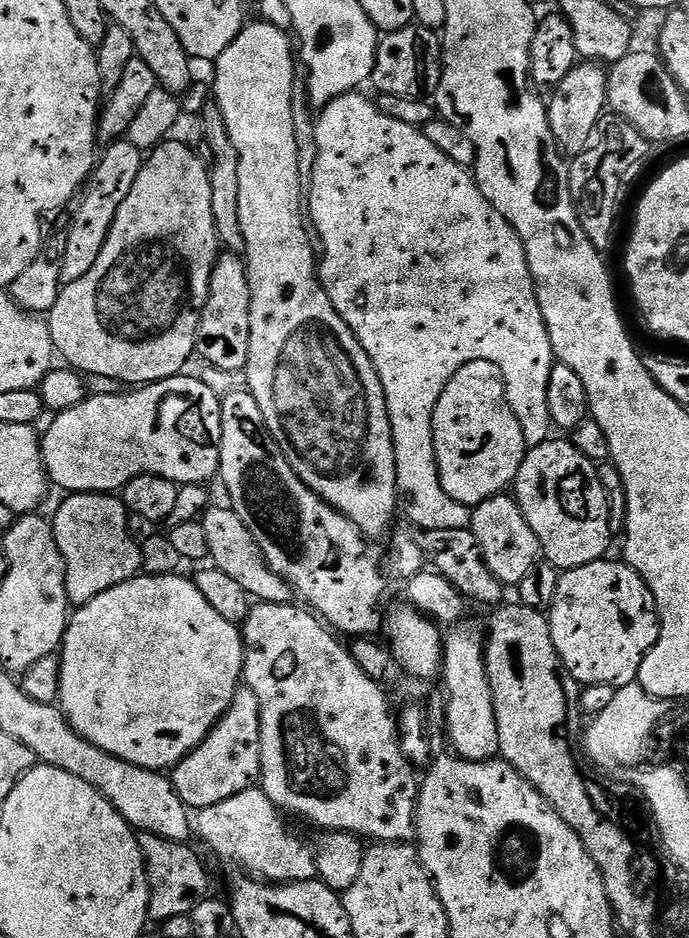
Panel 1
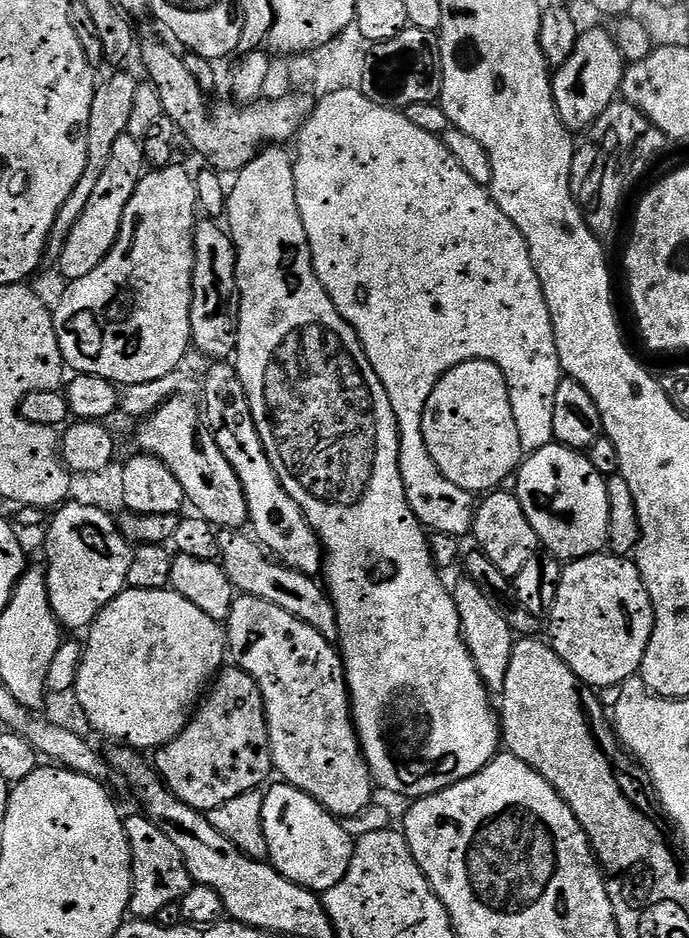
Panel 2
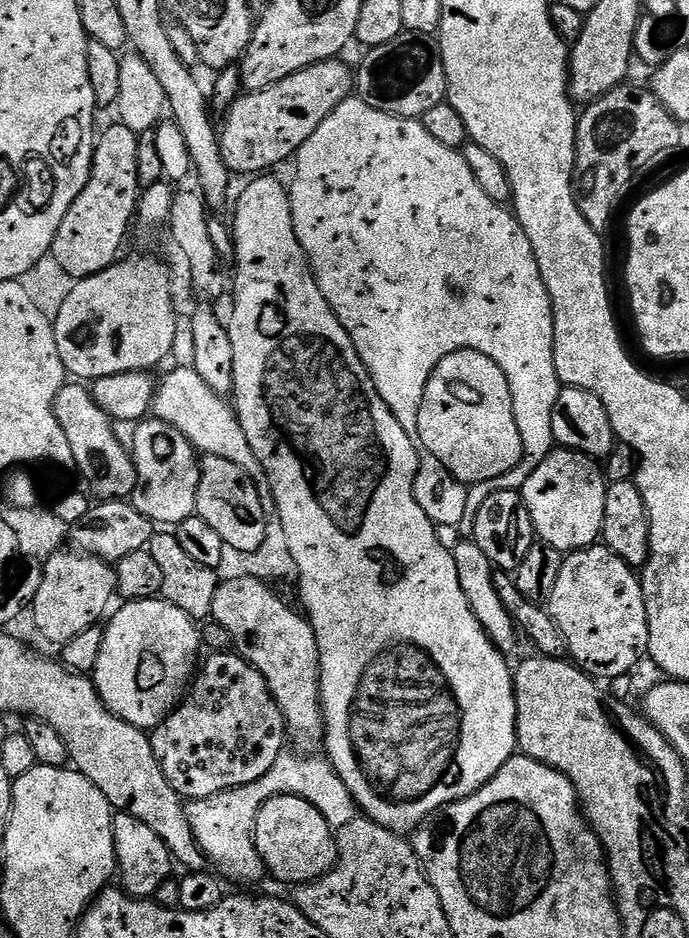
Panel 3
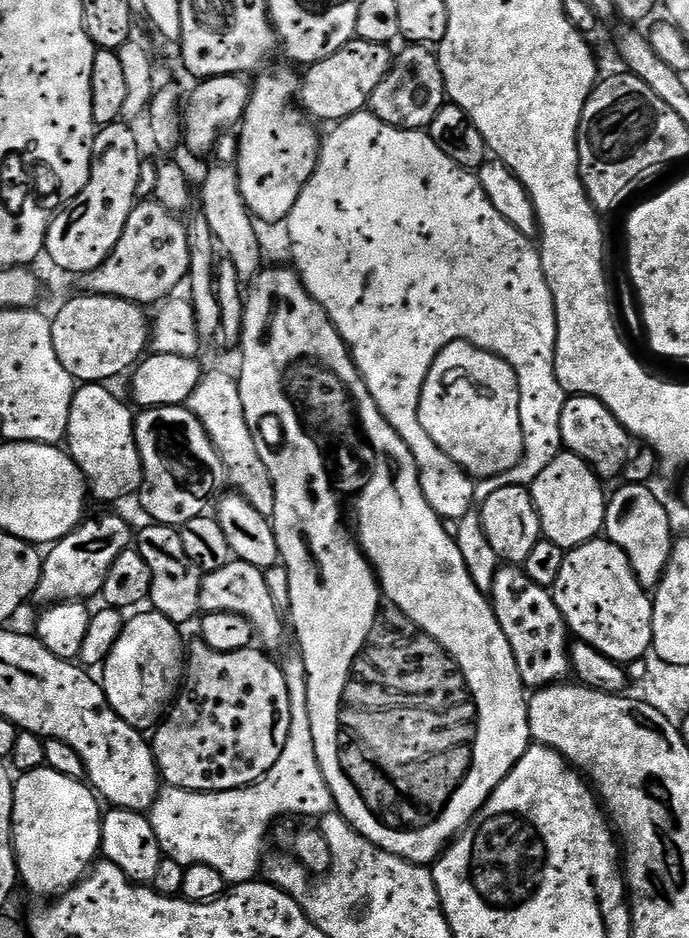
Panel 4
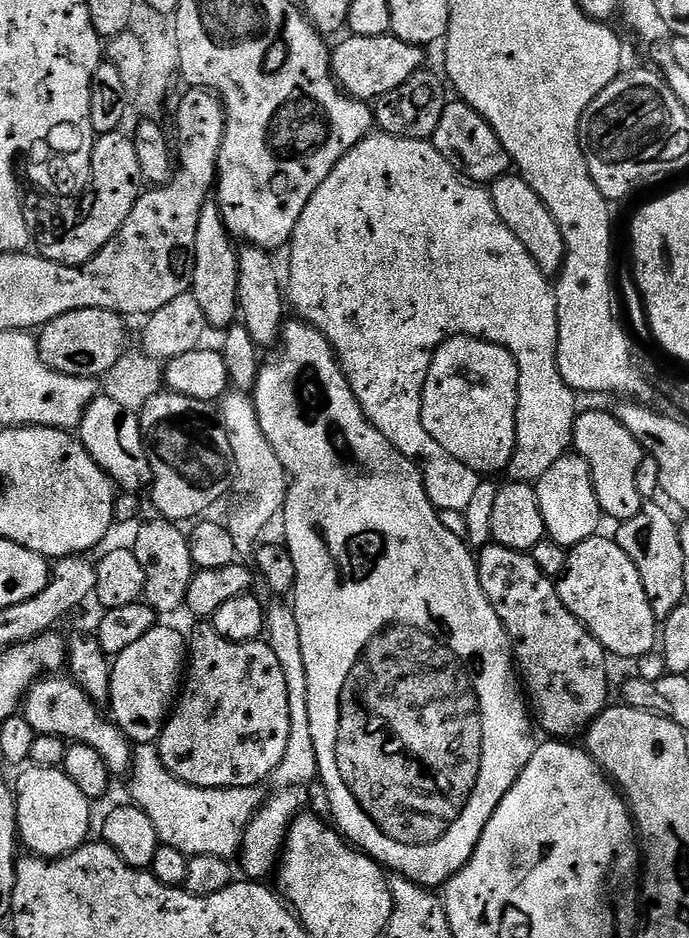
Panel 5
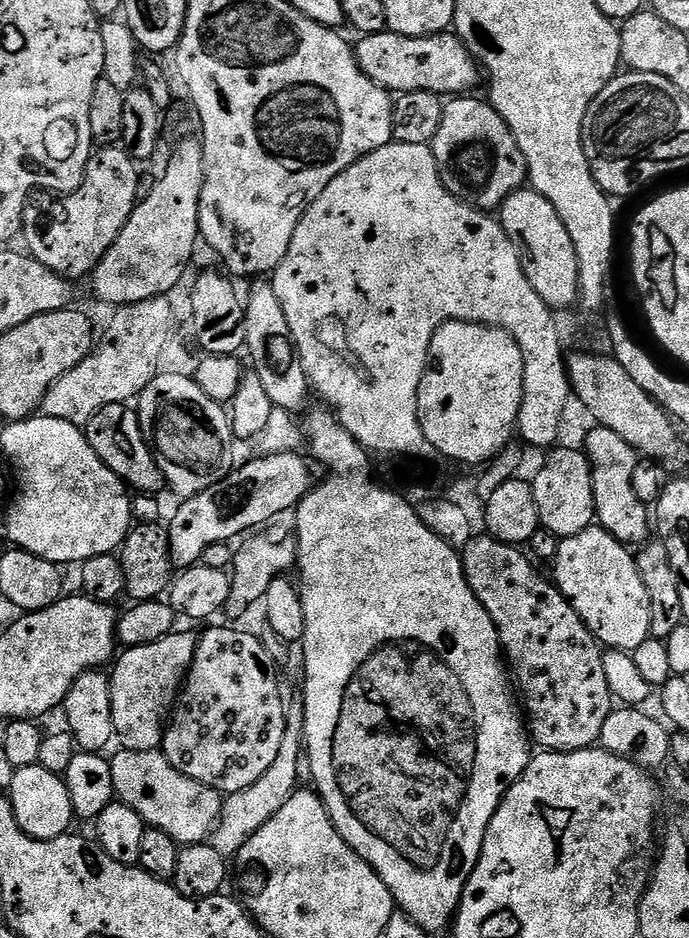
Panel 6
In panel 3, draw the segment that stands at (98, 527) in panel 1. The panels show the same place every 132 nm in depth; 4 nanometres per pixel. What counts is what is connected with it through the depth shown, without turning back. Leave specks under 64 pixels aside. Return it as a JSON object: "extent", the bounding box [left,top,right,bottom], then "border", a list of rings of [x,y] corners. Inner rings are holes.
{"extent":[30,550,117,646],"border":[[[59,550],[43,561],[42,582],[30,605],[37,630],[55,646],[63,646],[70,642],[70,638],[82,634],[82,630],[90,630],[90,626],[100,624],[109,611],[108,603],[112,596],[114,600],[117,595],[116,569],[109,561],[88,552],[66,551]]]}

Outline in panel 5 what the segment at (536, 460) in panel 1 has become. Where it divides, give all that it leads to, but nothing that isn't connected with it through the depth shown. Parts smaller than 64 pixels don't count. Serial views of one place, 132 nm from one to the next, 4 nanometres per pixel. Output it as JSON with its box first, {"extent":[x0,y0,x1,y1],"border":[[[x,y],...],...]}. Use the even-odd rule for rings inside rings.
{"extent":[535,454,602,550],"border":[[[565,454],[535,481],[538,506],[542,510],[544,530],[547,539],[558,542],[566,550],[588,540],[601,531],[602,513],[600,503],[594,494],[592,471],[579,454]]]}

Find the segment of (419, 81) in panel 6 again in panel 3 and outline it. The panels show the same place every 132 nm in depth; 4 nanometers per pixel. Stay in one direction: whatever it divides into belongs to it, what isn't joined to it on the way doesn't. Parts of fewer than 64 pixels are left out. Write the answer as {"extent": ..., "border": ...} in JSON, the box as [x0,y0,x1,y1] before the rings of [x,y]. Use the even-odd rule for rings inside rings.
{"extent":[218,58,353,178],"border":[[[333,58],[298,70],[294,74],[290,74],[290,78],[282,78],[282,82],[278,82],[266,90],[244,92],[239,95],[233,105],[229,107],[228,112],[222,116],[224,125],[220,124],[218,128],[220,150],[229,173],[241,172],[244,178],[248,178],[253,174],[267,173],[275,164],[280,164],[283,160],[291,161],[295,157],[296,151],[306,142],[306,138],[310,138],[310,134],[314,134],[314,130],[318,130],[318,126],[322,126],[322,122],[326,122],[328,115],[344,100],[349,99],[353,92],[353,69],[340,58]]]}

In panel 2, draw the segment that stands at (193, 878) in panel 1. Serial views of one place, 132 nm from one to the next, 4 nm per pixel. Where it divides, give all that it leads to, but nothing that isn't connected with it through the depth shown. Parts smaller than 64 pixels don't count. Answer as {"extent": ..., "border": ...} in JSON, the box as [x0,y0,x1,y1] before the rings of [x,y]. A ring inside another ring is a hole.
{"extent":[124,814,194,920],"border":[[[143,814],[128,816],[124,821],[126,838],[132,851],[132,897],[130,898],[129,913],[138,920],[152,920],[158,910],[170,904],[179,904],[194,881],[186,870],[186,862],[178,846],[162,834],[160,827]]]}

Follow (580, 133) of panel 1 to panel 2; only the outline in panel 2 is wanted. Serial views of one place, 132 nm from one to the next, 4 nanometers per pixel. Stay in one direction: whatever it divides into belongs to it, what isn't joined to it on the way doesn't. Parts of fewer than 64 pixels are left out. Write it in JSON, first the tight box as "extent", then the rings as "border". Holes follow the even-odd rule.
{"extent":[552,27,625,134],"border":[[[607,27],[581,31],[574,54],[566,58],[563,66],[555,69],[552,77],[556,109],[569,132],[580,134],[591,128],[595,120],[621,95],[625,67],[624,55],[618,50],[616,40]]]}

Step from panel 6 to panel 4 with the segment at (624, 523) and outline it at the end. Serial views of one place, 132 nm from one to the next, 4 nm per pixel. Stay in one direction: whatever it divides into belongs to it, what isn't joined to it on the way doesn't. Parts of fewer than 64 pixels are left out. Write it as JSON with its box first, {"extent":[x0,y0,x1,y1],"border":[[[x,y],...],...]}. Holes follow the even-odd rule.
{"extent":[560,395,634,478],"border":[[[569,395],[562,406],[560,425],[563,447],[582,458],[597,476],[607,478],[615,472],[617,475],[623,469],[626,453],[633,447],[631,444],[634,444],[634,438],[622,426],[622,422],[618,422],[618,418],[614,418],[614,414],[610,414],[610,410],[606,410],[606,406],[598,402],[598,398]]]}

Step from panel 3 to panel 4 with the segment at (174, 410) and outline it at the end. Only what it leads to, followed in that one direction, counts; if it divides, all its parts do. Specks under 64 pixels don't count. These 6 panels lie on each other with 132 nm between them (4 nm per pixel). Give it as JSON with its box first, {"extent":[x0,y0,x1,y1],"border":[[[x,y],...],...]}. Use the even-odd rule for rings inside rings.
{"extent":[187,370,274,519],"border":[[[222,370],[205,371],[198,386],[188,399],[187,408],[202,422],[203,428],[219,452],[221,467],[225,477],[234,486],[233,491],[254,507],[258,514],[271,519],[274,512],[274,490],[269,472],[254,446],[253,435],[246,426],[245,410],[242,409],[242,398],[239,381]]]}

